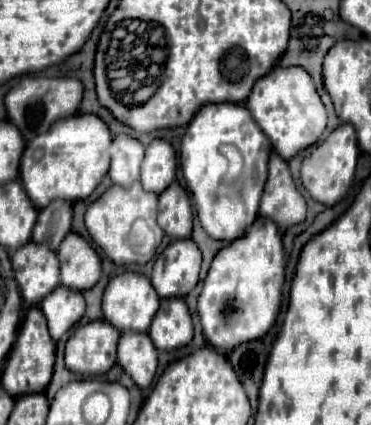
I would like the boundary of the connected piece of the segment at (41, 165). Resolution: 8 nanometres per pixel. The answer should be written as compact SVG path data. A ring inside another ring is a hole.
M73 114L55 120L47 132L29 140L21 158L21 180L27 196L37 208L47 206L55 198L69 202L87 198L109 170L105 150L111 144L111 130L95 114Z

